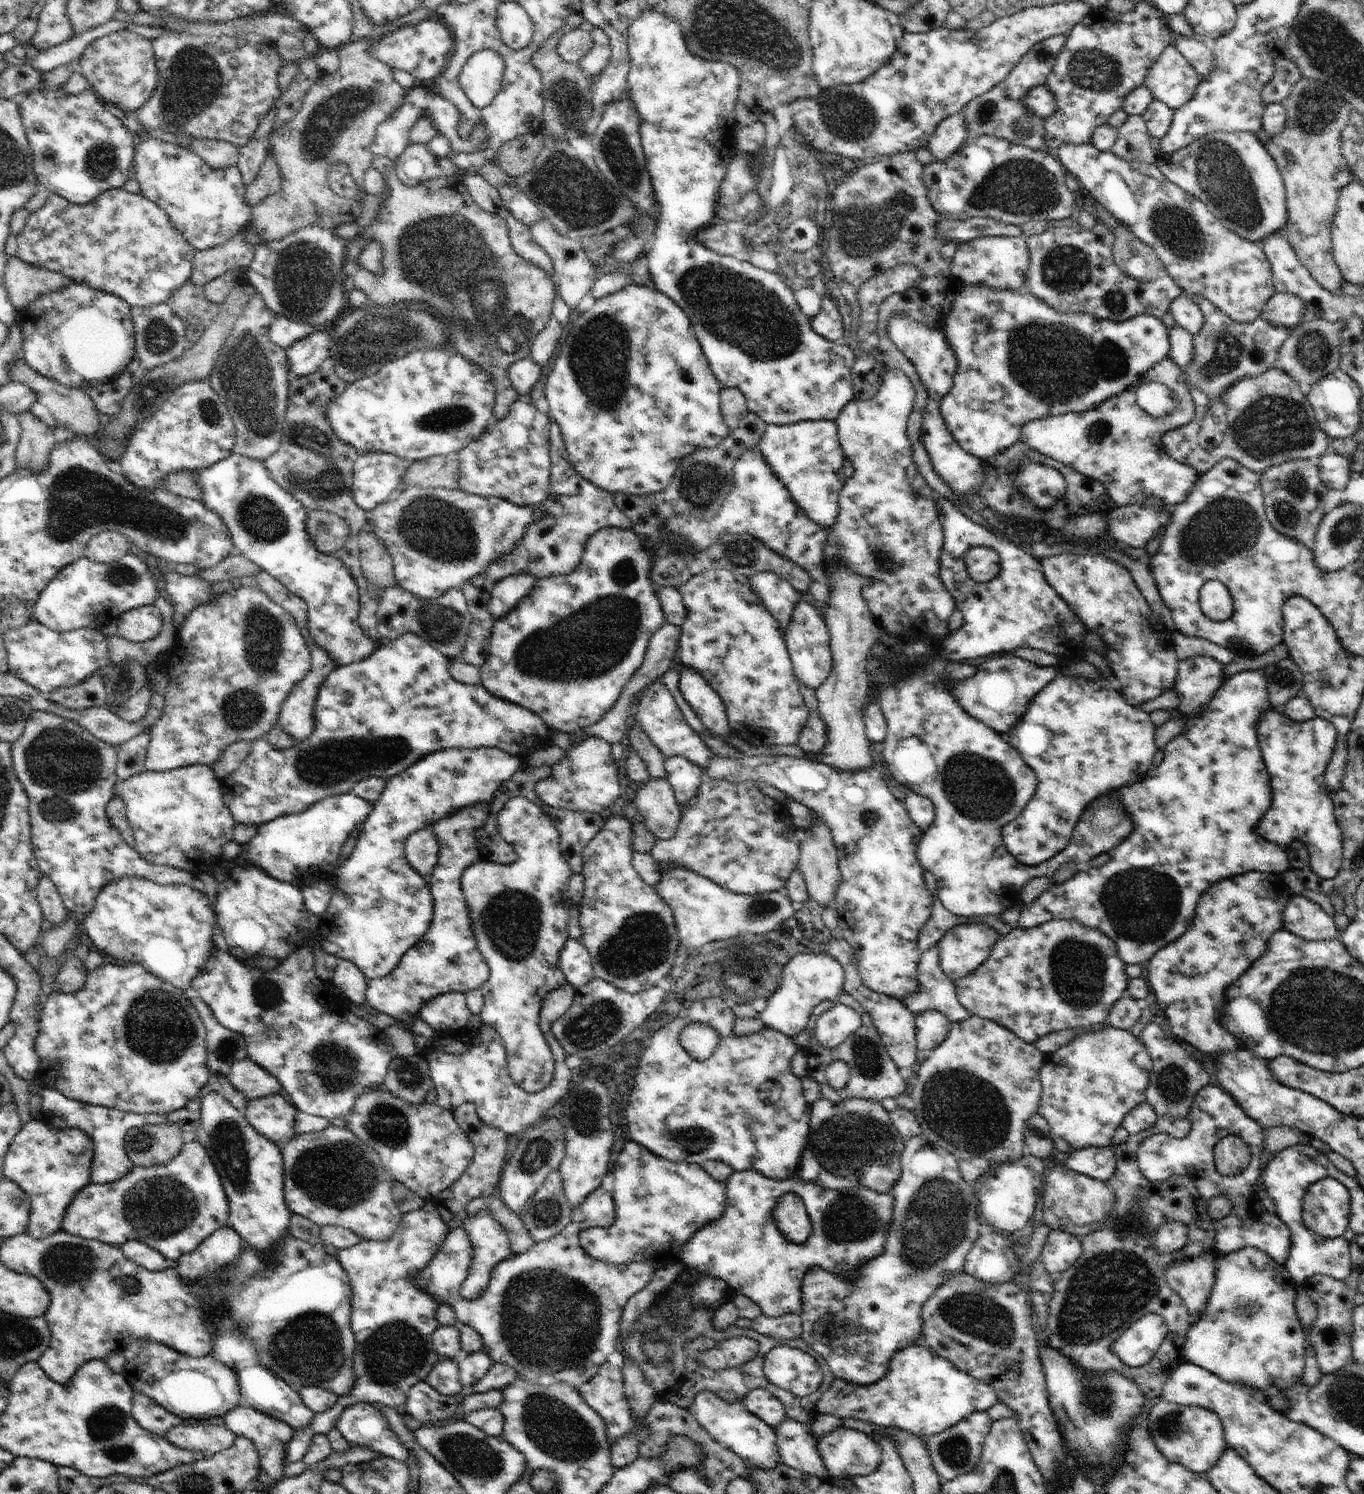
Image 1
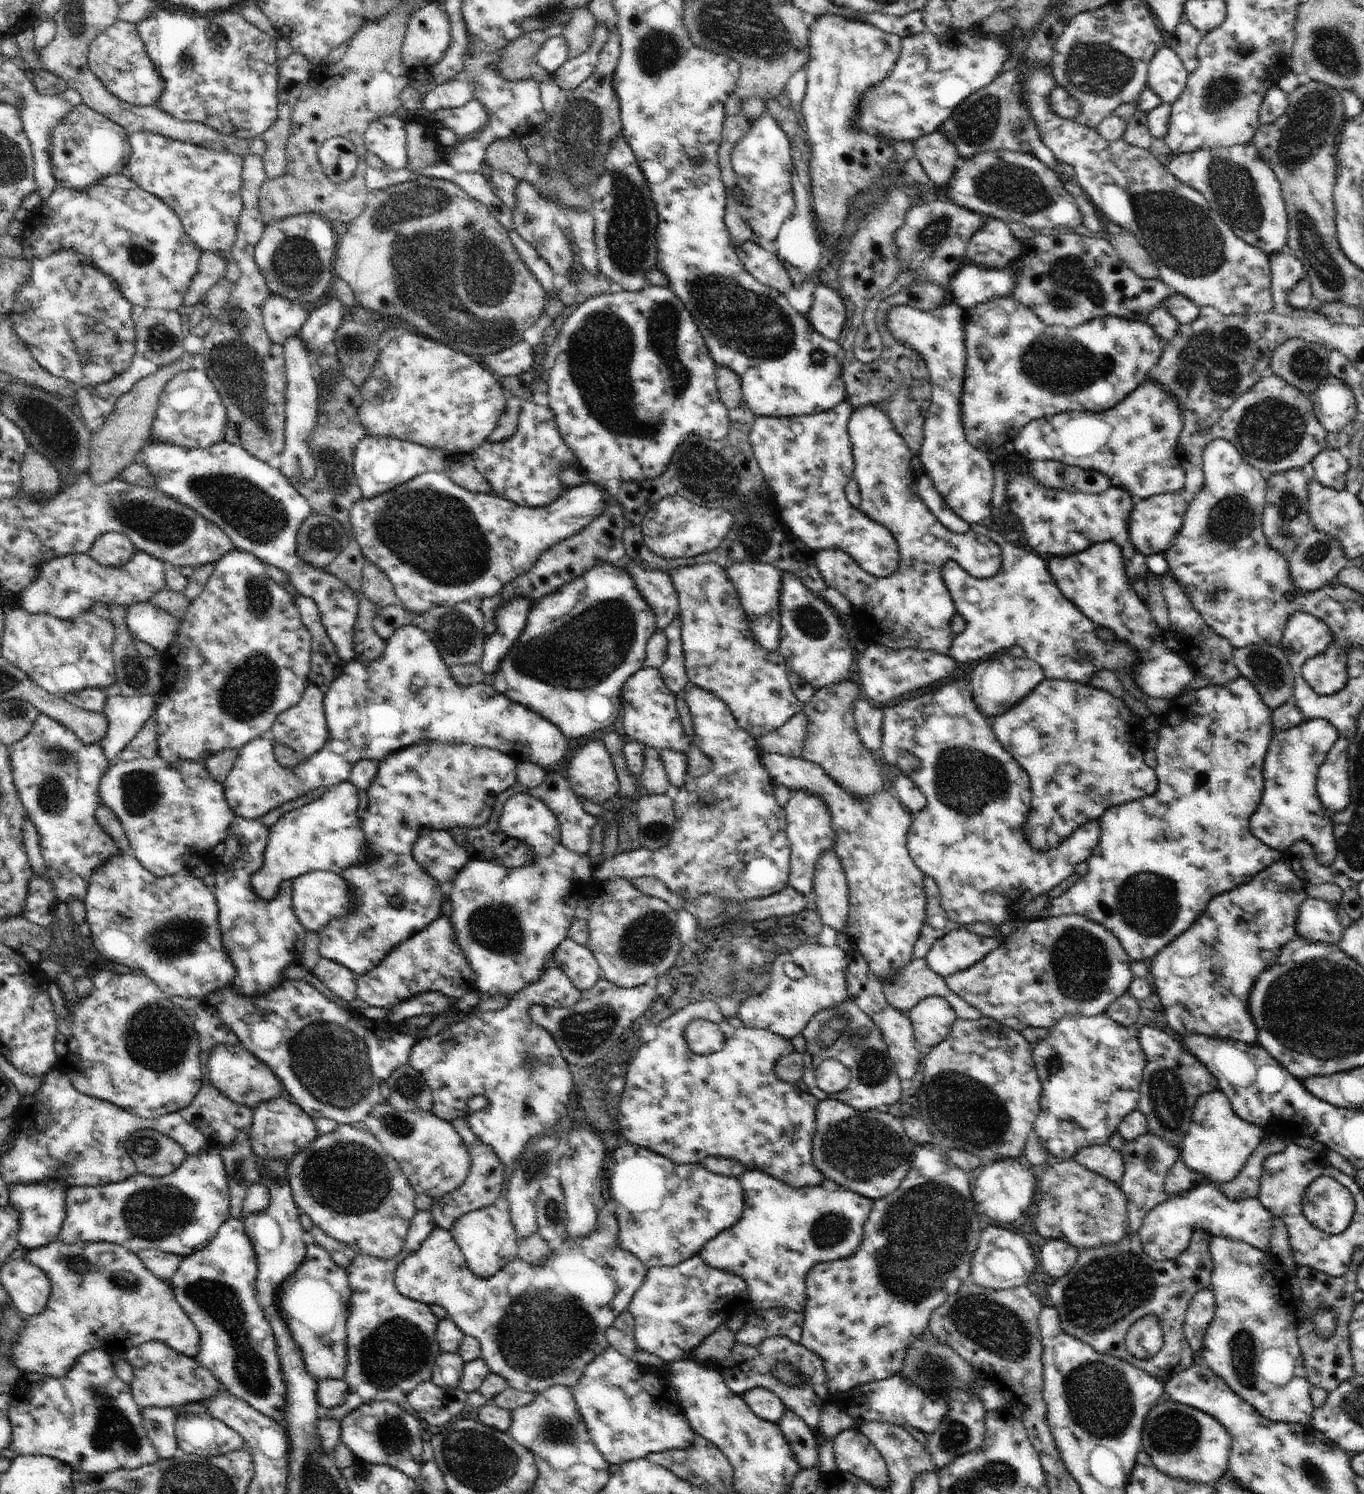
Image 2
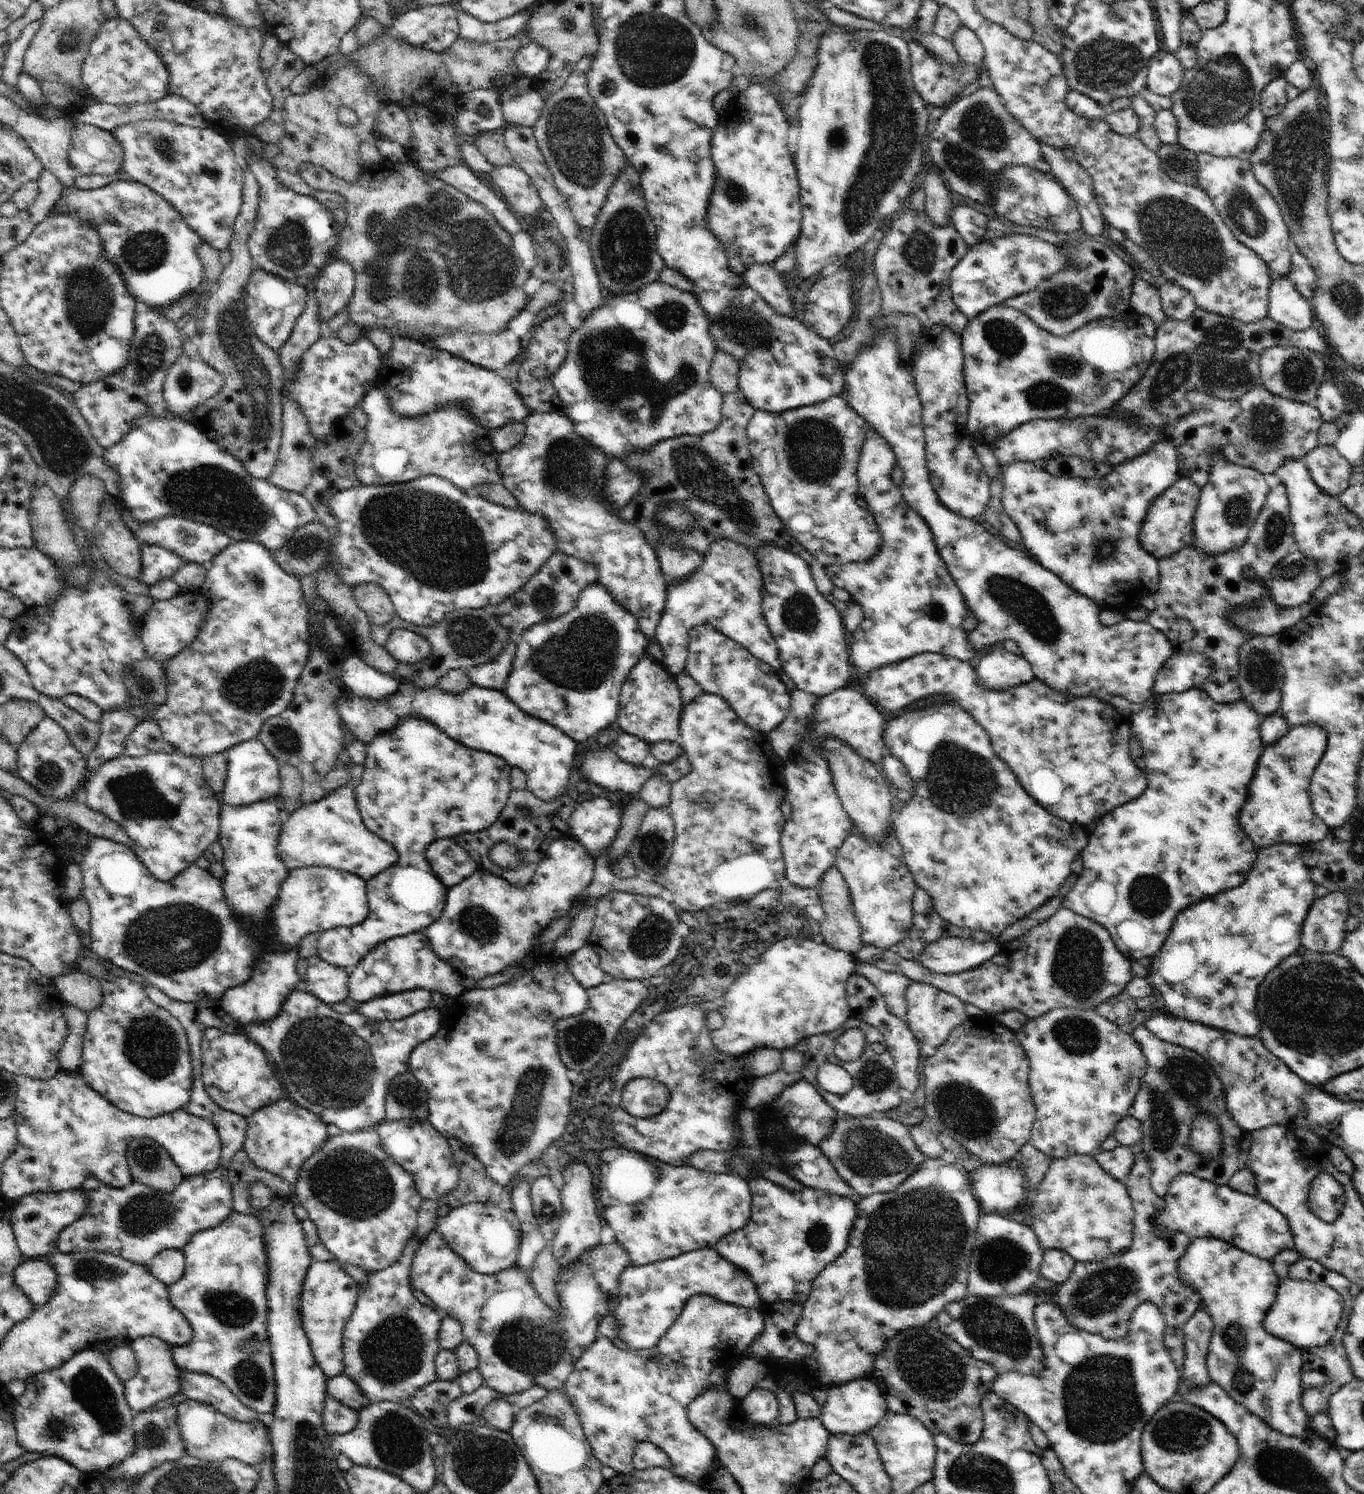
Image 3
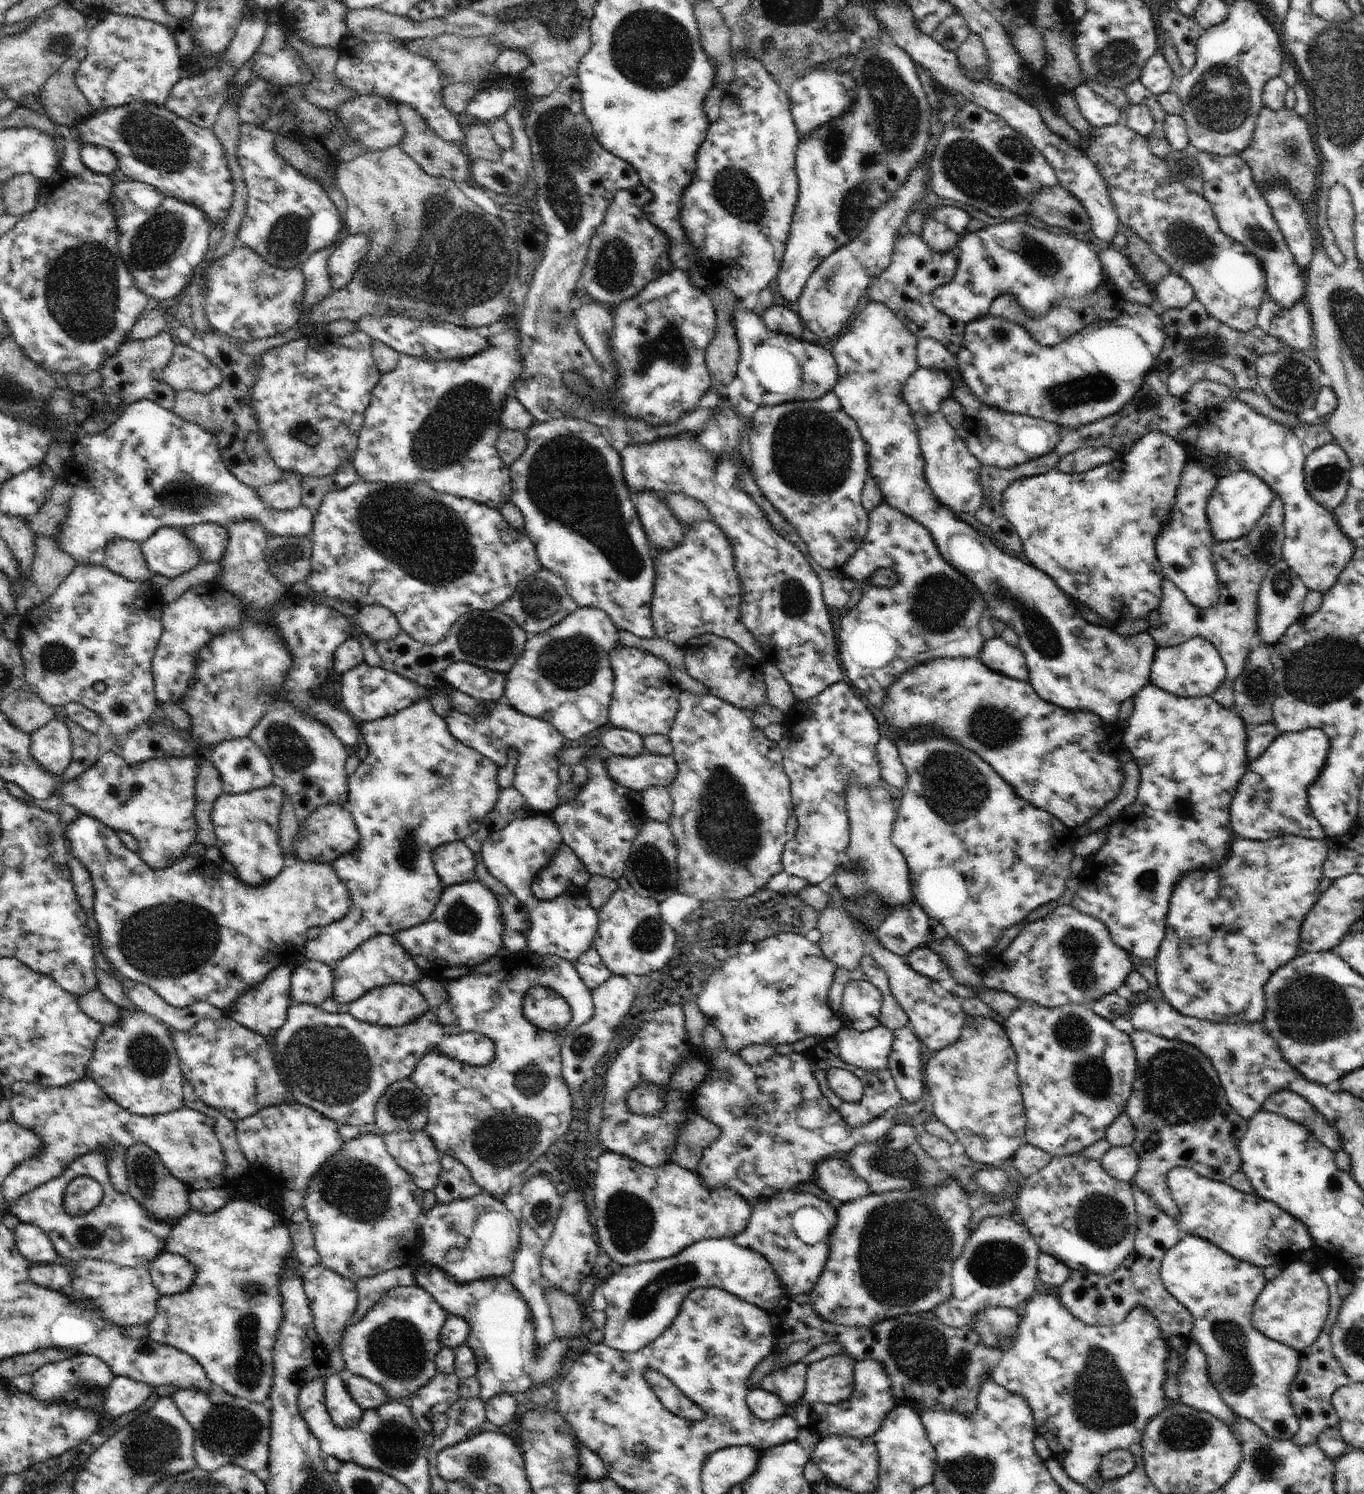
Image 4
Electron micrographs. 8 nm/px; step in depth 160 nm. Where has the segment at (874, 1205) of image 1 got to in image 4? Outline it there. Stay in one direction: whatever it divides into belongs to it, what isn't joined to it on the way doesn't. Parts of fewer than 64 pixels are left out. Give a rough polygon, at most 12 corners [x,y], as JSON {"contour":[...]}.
{"contour":[[768,1192],[732,1242],[808,1295],[830,1256],[837,1207]]}

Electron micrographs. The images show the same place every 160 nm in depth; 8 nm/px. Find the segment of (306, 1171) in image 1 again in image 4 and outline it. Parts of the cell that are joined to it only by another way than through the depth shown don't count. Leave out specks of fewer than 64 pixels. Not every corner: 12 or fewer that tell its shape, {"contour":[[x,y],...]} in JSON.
{"contour":[[382,1134],[342,1143],[303,1206],[357,1283],[420,1252],[425,1192]]}

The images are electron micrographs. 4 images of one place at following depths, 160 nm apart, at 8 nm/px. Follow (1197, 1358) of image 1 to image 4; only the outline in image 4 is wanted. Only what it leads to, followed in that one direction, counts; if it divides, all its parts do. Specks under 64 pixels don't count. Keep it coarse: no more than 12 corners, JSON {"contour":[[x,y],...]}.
{"contour":[[1186,1235],[1166,1290],[1222,1400],[1270,1438],[1299,1429],[1300,1353],[1254,1328],[1264,1269]]}

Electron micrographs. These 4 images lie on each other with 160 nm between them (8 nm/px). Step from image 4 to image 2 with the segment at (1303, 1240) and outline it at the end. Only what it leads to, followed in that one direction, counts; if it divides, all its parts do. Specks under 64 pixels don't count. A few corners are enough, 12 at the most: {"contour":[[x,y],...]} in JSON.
{"contour":[[1198,1184],[1155,1206],[1139,1237],[1175,1259],[1198,1229],[1270,1251],[1271,1212]]}

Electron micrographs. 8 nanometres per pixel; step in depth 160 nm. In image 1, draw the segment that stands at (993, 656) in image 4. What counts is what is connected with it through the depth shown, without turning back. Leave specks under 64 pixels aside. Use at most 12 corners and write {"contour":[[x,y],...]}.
{"contour":[[1003,653],[949,686],[970,715],[1006,737],[1061,674]]}

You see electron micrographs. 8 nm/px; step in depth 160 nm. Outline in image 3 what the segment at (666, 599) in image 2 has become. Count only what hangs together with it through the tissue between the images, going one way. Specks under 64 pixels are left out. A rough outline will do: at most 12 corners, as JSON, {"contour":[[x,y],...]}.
{"contour":[[531,412],[501,484],[654,639],[668,581],[604,498],[609,457]]}

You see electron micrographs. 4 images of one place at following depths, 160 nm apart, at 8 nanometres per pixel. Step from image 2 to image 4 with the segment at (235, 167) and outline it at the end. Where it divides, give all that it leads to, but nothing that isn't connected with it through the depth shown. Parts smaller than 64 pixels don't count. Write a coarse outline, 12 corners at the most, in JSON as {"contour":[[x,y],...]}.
{"contour":[[152,103],[76,127],[128,178],[226,222],[224,147]]}

